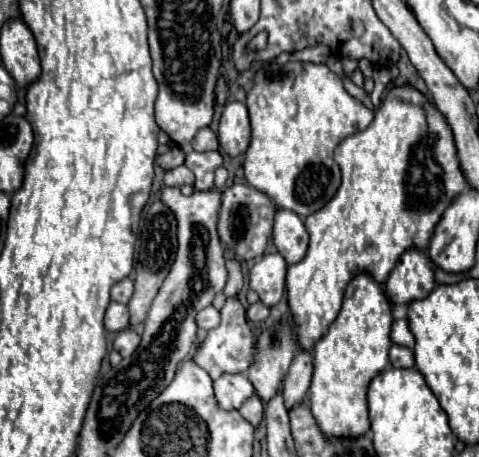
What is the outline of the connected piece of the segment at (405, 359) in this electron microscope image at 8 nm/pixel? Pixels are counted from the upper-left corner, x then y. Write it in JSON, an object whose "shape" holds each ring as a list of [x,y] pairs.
{"shape":[[[392,346],[390,348],[390,362],[394,368],[412,368],[414,366],[414,354],[406,346]]]}

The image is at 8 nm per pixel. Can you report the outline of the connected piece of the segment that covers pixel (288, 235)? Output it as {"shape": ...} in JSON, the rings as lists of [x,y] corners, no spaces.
{"shape":[[[278,210],[272,240],[288,264],[300,262],[308,248],[308,234],[302,218],[290,210]]]}

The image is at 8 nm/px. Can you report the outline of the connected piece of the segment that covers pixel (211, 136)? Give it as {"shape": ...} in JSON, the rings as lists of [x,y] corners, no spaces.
{"shape":[[[202,128],[196,138],[194,138],[194,148],[196,150],[216,150],[218,148],[218,138],[210,128]]]}

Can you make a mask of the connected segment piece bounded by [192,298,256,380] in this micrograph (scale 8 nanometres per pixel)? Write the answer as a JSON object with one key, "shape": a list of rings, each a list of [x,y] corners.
{"shape":[[[228,298],[224,308],[220,310],[222,322],[218,328],[208,330],[206,338],[196,346],[194,362],[204,368],[212,380],[218,380],[222,374],[244,374],[250,368],[250,362],[254,360],[256,350],[256,338],[246,318],[246,308],[238,298]]]}

